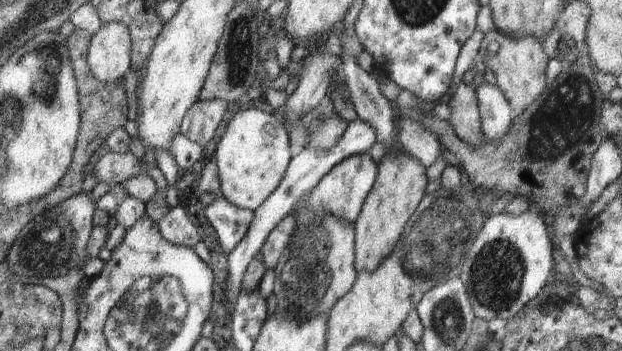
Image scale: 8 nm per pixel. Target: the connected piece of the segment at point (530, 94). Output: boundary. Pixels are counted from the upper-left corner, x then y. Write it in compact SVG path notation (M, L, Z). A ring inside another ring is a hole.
M494 29L485 34L477 59L481 59L485 66L493 71L498 89L503 93L513 110L527 108L546 87L546 66L549 57L545 54L542 41L534 36L527 35L515 38ZM494 41L499 43L497 53L487 51L487 46Z

